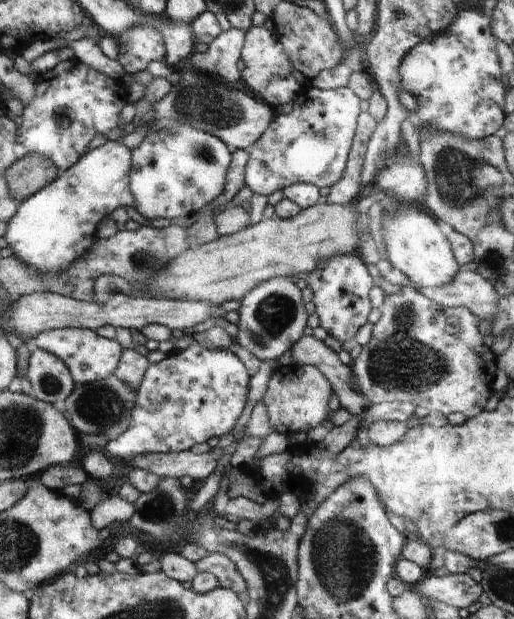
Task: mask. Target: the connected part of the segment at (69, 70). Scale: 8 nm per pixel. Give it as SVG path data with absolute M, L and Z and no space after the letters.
M78 57L59 63L38 81L37 97L23 111L23 124L18 132L19 145L25 145L29 154L53 159L53 163L63 171L71 170L88 153L88 147L97 135L108 138L108 141L125 137L125 133L121 131L121 115L129 105L127 88L121 79L111 79L103 75Z

